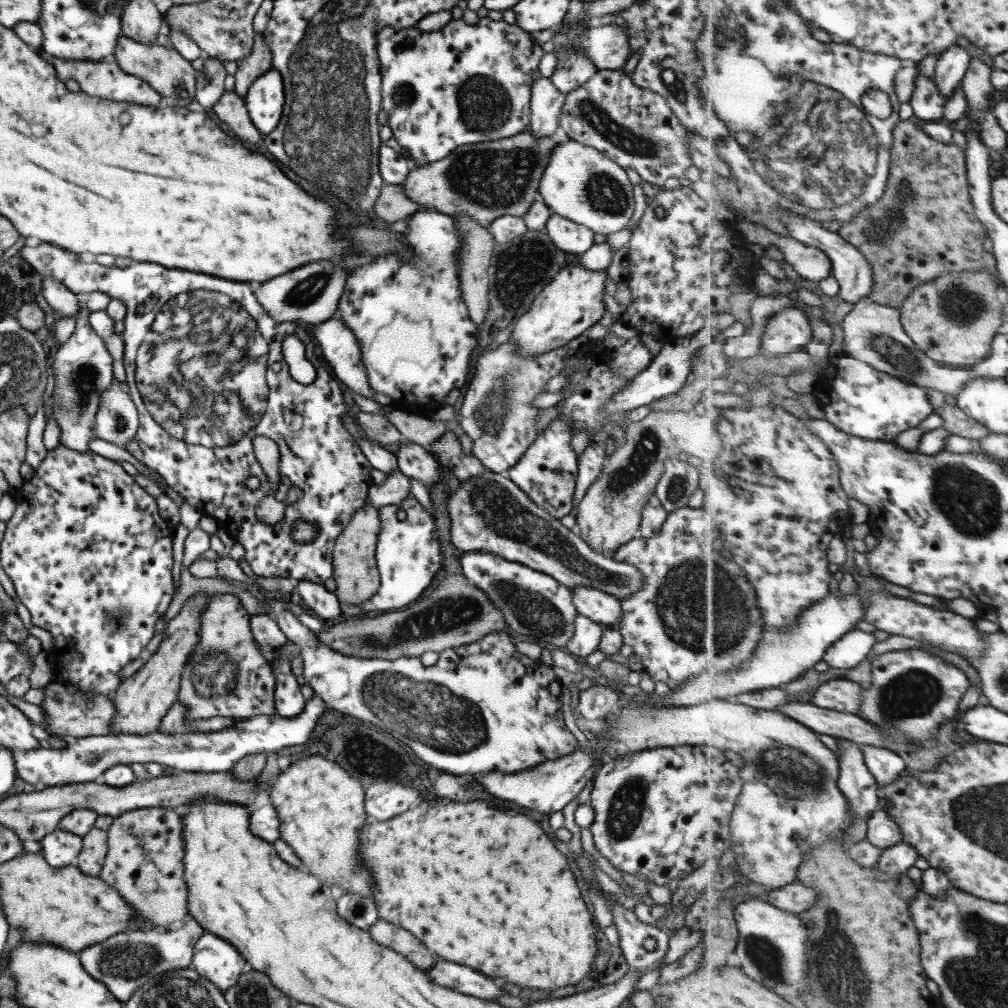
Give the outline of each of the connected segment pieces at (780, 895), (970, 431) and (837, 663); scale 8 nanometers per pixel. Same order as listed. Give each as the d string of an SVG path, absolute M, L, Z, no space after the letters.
M795 882L779 889L768 891L766 897L771 904L785 912L799 914L811 909L817 903L817 893L819 890L809 888L801 882Z
M945 404L939 409L934 409L934 412L942 415L944 427L953 434L979 441L979 438L985 438L985 434L989 436L989 433L991 433L989 427L969 416L957 405L949 406L949 404Z
M859 629L852 630L828 648L824 661L833 668L853 668L867 659L867 654L871 654L877 643L873 634Z

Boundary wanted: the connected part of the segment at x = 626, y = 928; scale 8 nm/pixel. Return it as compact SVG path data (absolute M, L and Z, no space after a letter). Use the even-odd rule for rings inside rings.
M621 901L606 902L605 906L611 912L612 924L619 937L618 946L630 970L637 969L645 973L663 963L663 955L668 948L668 938L664 931L657 929L654 924L637 920L633 911L623 908ZM647 937L655 939L655 949L651 952L647 952L642 946L643 939Z

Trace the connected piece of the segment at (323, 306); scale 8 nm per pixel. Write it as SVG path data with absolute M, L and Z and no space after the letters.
M317 260L303 264L291 272L266 280L255 292L255 299L265 309L274 322L294 322L301 320L306 326L331 319L343 294L346 281L345 271L331 260Z

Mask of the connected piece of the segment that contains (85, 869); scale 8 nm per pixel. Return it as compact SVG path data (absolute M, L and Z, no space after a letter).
M94 827L88 834L82 837L82 848L77 855L75 866L84 876L98 877L106 855L106 841L106 832Z

